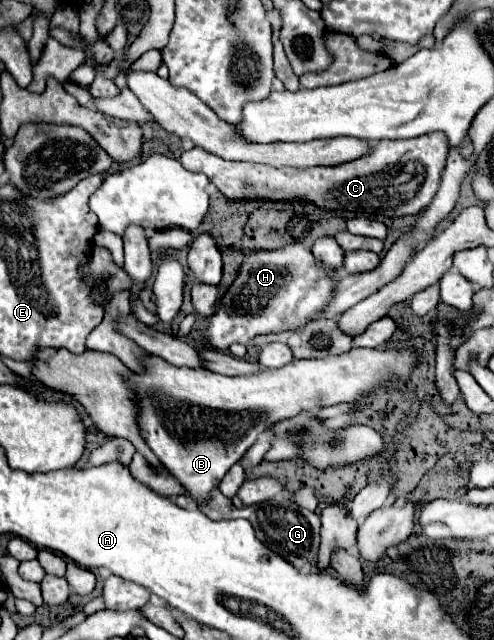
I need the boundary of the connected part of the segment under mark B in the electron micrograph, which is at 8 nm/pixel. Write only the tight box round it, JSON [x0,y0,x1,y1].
[130,345,420,505]

